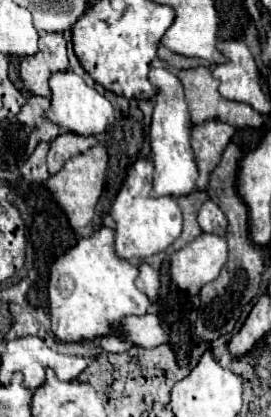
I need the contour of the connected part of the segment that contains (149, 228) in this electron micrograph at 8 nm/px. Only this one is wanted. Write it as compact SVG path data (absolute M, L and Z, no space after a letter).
M139 159L131 165L127 179L111 207L111 215L117 223L115 227L115 251L121 259L145 259L159 251L165 251L179 235L183 227L181 209L177 207L173 197L151 197L151 181L153 181L153 163L147 159Z

